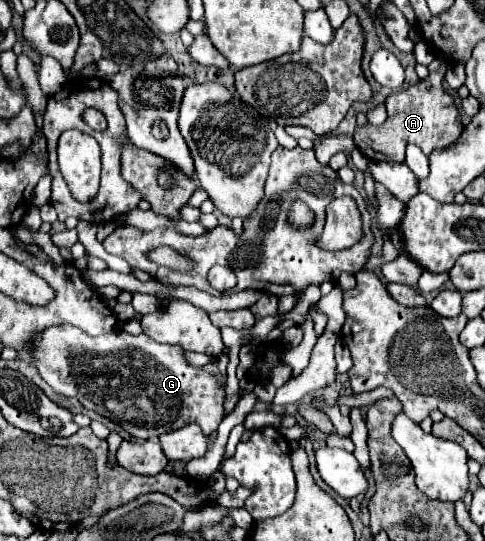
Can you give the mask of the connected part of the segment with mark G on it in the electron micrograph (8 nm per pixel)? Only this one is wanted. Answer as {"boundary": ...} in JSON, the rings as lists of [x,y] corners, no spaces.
{"boundary":[[[53,326],[43,332],[31,356],[43,380],[57,394],[77,398],[85,408],[119,424],[133,438],[147,440],[151,436],[161,436],[177,428],[183,428],[191,422],[199,424],[203,434],[209,436],[213,430],[217,430],[219,422],[223,420],[225,390],[213,374],[205,372],[203,368],[189,366],[183,358],[181,346],[159,344],[145,334],[131,336],[125,330],[117,330],[105,336],[89,336],[75,326]]]}

